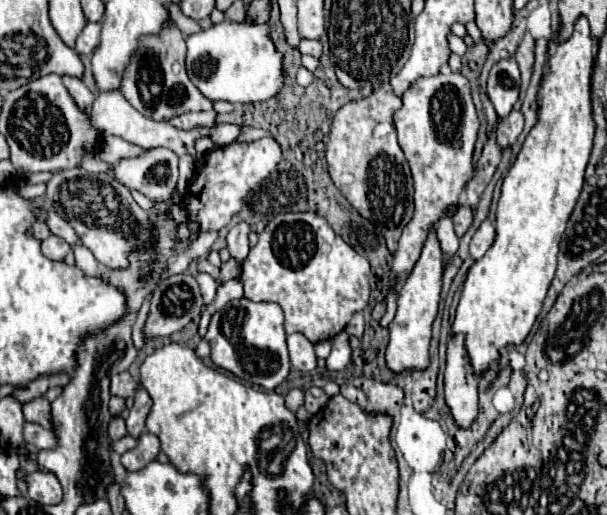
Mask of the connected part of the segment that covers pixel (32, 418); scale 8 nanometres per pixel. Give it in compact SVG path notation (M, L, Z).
M39 398L39 400L33 400L31 404L25 404L23 406L23 416L25 416L27 422L35 422L35 424L41 424L45 428L51 428L49 402L45 398Z

